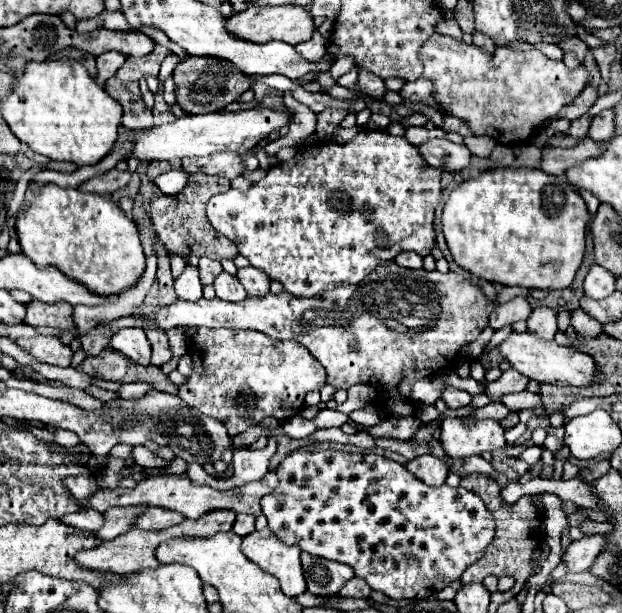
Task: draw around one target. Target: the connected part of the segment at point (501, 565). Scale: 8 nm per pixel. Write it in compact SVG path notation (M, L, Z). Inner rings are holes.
M464 476L462 478L462 482L460 482L460 486L464 486L466 490L472 490L474 494L478 494L480 498L482 498L482 502L486 504L486 508L492 512L492 516L494 516L494 520L496 520L496 536L494 536L494 540L492 540L492 544L488 546L488 550L474 562L474 564L470 564L468 568L466 568L466 572L462 574L462 584L468 584L468 582L482 582L488 574L494 574L494 576L512 576L515 580L515 585L513 588L513 593L511 589L511 595L517 596L518 593L522 590L522 586L526 584L526 580L530 578L530 576L534 576L536 572L534 572L534 552L538 550L538 546L542 544L542 494L536 494L536 496L522 496L516 504L512 504L512 506L508 506L506 502L502 502L502 498L500 498L500 486L492 480L492 478L488 478L488 476Z

